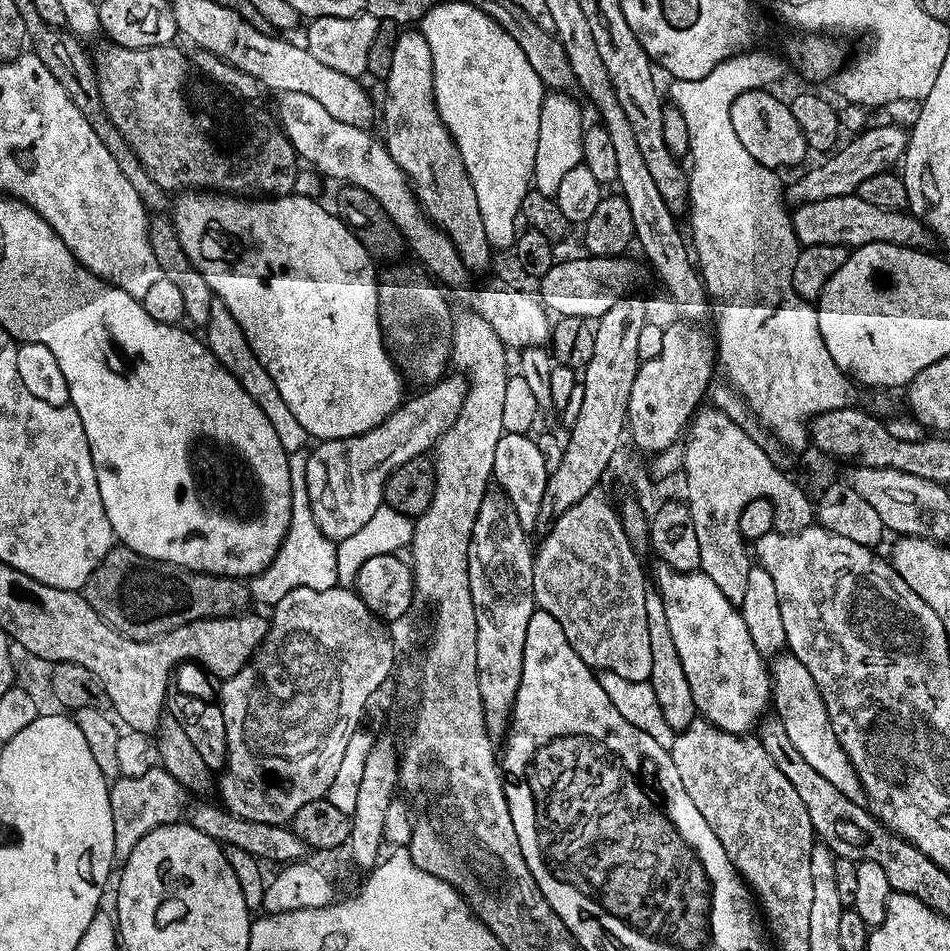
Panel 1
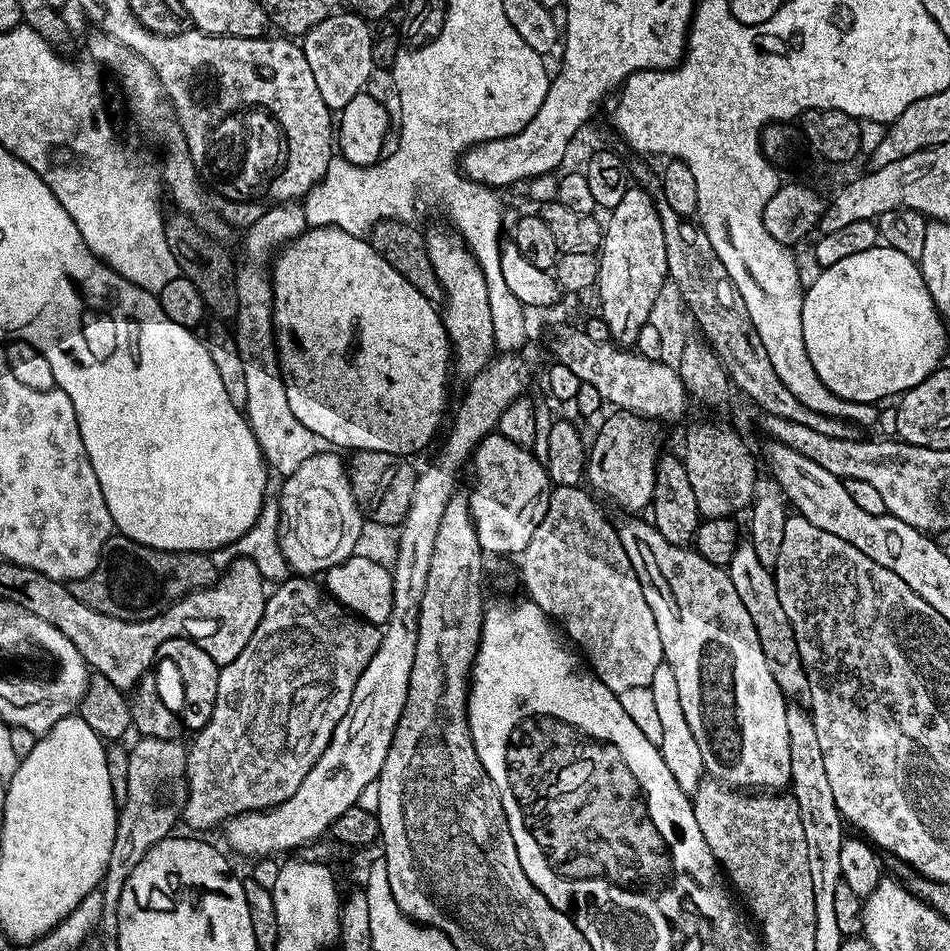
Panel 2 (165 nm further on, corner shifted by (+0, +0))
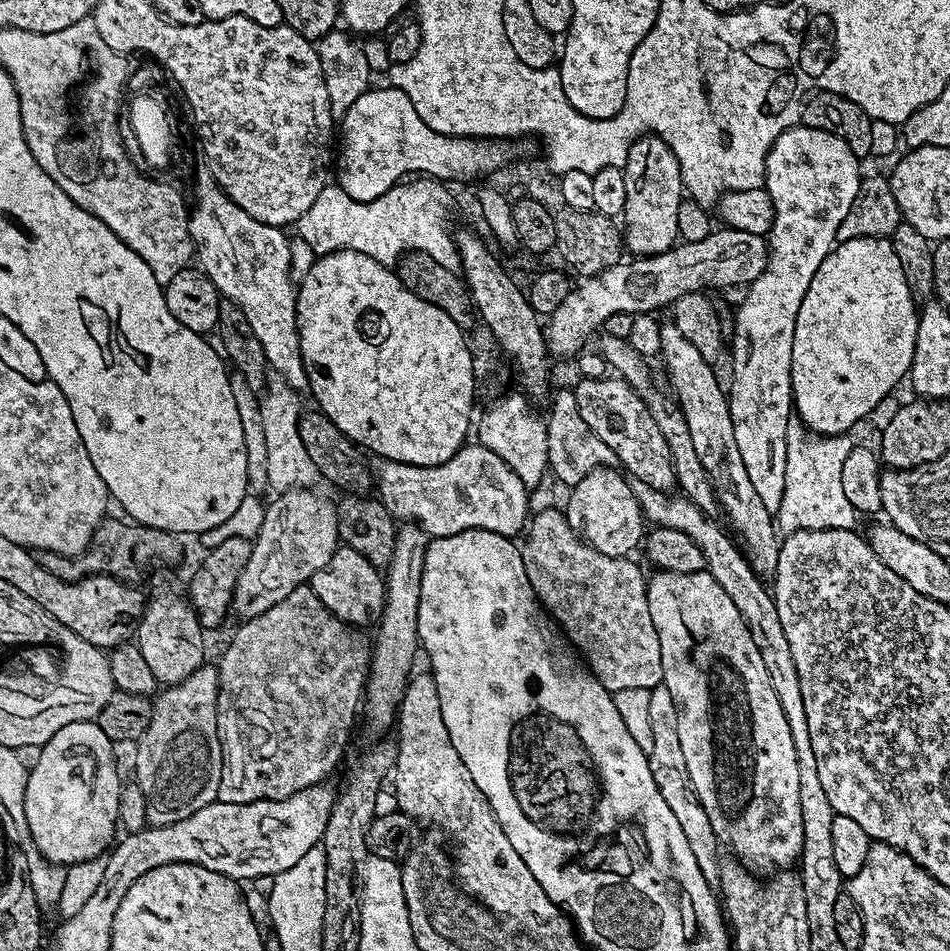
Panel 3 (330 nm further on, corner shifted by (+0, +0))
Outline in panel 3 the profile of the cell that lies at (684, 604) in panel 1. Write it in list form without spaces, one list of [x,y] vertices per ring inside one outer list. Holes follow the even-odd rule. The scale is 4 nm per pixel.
[[[656,570],[647,577],[647,581],[650,618],[654,622],[654,630],[658,630],[658,646],[662,650],[664,675],[662,683],[670,690],[670,698],[674,698],[678,706],[678,738],[682,742],[686,770],[690,774],[692,789],[696,791],[696,797],[706,810],[706,818],[710,818],[710,826],[714,830],[716,839],[723,847],[725,844],[732,851],[729,853],[739,860],[745,869],[791,869],[799,861],[802,850],[802,802],[798,802],[798,754],[794,754],[794,738],[790,738],[790,722],[786,722],[786,714],[782,714],[782,706],[778,702],[778,694],[774,694],[774,686],[770,686],[770,674],[766,674],[762,654],[758,654],[758,646],[754,646],[754,638],[750,638],[750,630],[738,606],[734,606],[730,594],[726,594],[726,590],[718,586],[718,582],[707,570],[690,574]]]

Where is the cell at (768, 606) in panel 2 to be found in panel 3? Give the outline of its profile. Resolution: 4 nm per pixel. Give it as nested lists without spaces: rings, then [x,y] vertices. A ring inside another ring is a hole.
[[[661,323],[660,330],[660,356],[668,371],[668,380],[680,398],[678,407],[690,426],[690,438],[694,441],[694,450],[702,462],[702,470],[706,470],[708,481],[716,492],[719,511],[722,516],[724,512],[725,518],[732,523],[731,531],[738,537],[747,560],[752,565],[752,571],[757,574],[775,573],[782,540],[773,513],[766,510],[746,475],[746,466],[738,451],[738,441],[734,439],[734,422],[730,418],[728,397],[722,384],[720,388],[720,380],[712,369],[715,367],[702,358],[702,354],[698,354],[694,344],[683,337],[682,330],[678,330],[676,324]]]

